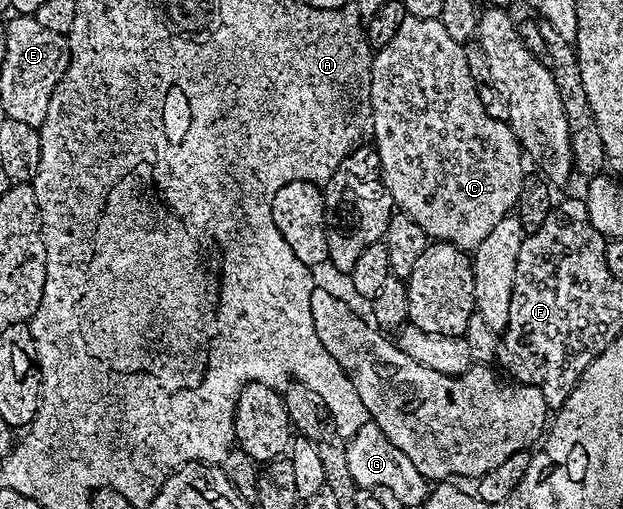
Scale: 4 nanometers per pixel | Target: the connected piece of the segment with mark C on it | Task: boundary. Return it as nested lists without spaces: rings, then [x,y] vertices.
[[[407,17],[405,23],[389,39],[389,43],[384,49],[378,50],[371,58],[371,124],[370,132],[375,132],[375,141],[373,148],[379,152],[379,167],[383,179],[383,186],[389,191],[389,195],[395,201],[395,209],[409,215],[415,223],[420,224],[421,231],[425,231],[428,238],[435,241],[448,241],[450,245],[455,245],[464,251],[473,251],[516,208],[518,196],[521,195],[522,181],[525,174],[523,161],[525,154],[515,137],[515,132],[511,130],[510,124],[505,121],[493,119],[485,111],[481,99],[475,90],[475,80],[469,75],[469,63],[465,59],[463,45],[454,41],[445,31],[443,24],[437,19],[417,19],[416,17]]]

